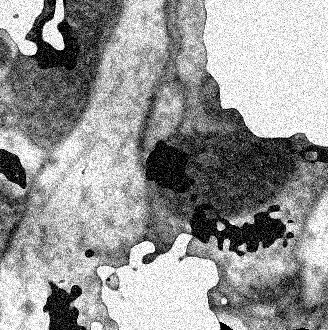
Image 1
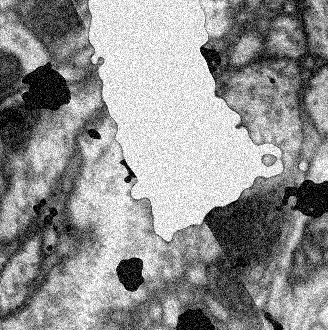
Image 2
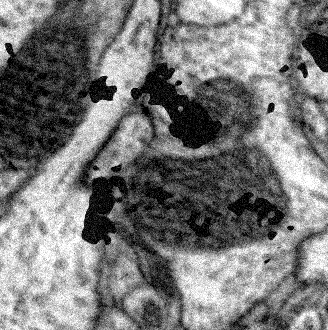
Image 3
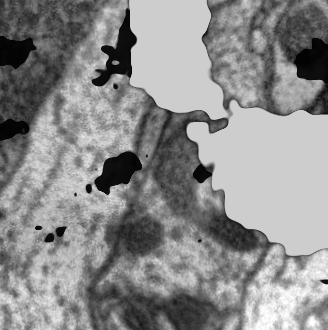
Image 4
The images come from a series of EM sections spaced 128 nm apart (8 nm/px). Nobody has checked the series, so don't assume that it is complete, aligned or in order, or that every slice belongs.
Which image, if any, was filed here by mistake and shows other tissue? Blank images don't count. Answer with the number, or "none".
none

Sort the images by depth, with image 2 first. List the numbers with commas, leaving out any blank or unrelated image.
2, 4, 1, 3

